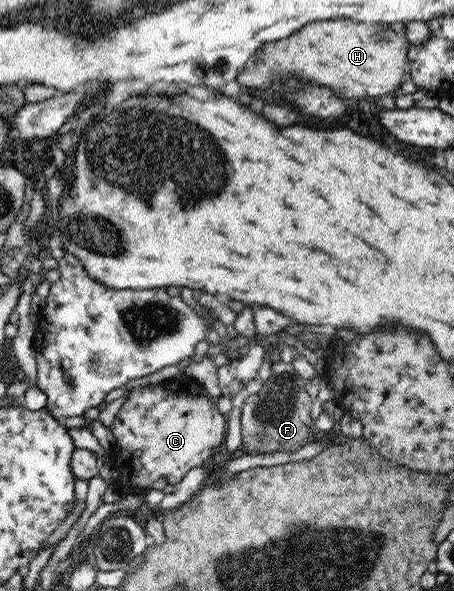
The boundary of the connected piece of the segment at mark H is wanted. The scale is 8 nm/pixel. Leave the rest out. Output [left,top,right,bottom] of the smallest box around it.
[235,20,410,99]

